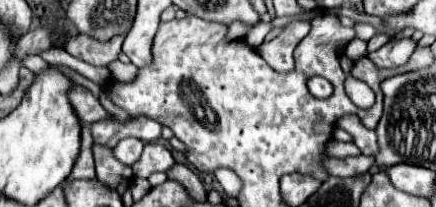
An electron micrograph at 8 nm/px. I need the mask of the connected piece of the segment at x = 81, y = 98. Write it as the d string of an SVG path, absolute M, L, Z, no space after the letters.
M72 84L72 106L80 118L82 124L92 124L92 122L98 122L98 120L106 120L110 114L100 106L98 98L86 90L84 86L78 86L78 84Z

